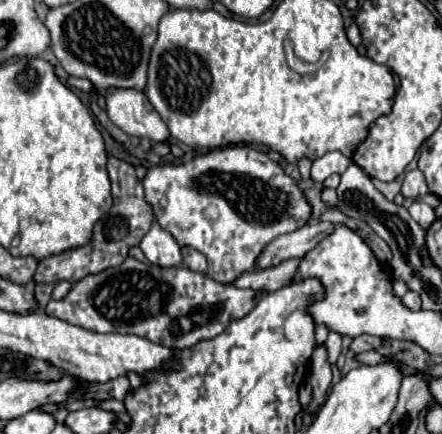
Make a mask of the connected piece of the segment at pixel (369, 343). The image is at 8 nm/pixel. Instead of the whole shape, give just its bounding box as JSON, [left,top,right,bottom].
[350,334,382,352]

